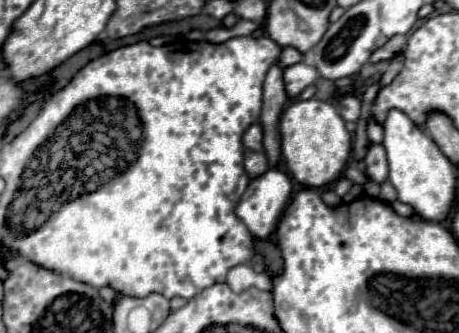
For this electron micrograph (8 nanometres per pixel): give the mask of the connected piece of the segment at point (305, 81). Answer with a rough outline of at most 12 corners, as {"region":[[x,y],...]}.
{"region":[[303,62],[283,70],[285,92],[297,98],[317,80],[317,70]]}

